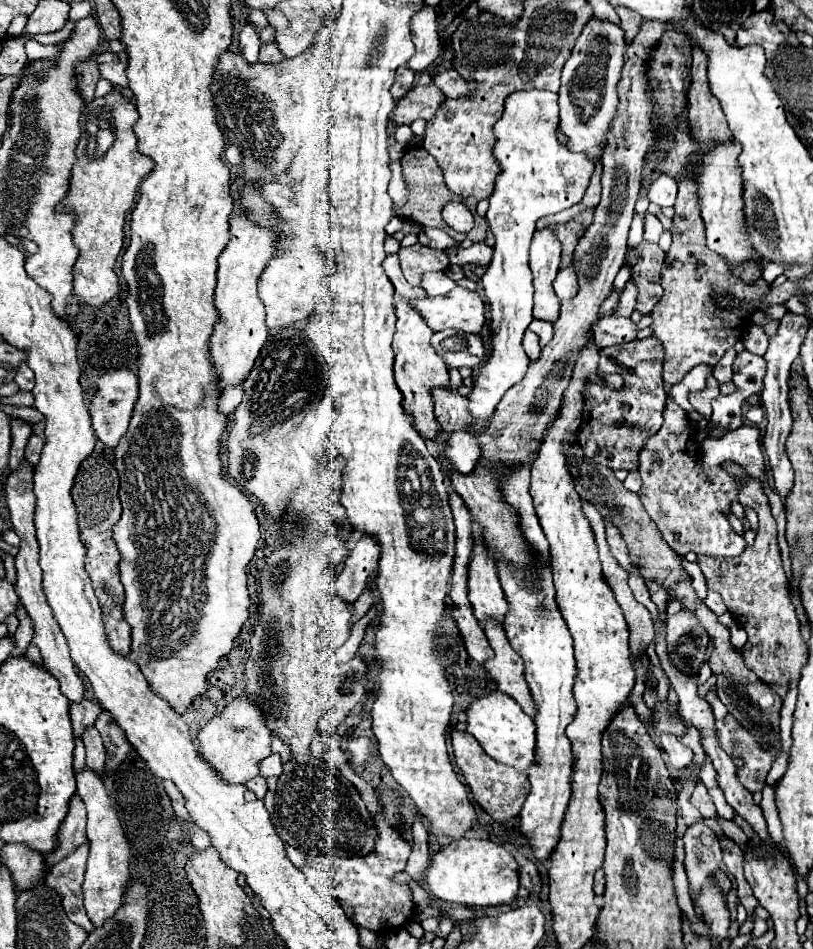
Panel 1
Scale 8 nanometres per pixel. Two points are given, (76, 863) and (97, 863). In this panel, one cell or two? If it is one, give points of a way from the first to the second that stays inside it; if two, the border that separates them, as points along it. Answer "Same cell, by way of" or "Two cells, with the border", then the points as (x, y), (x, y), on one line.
Two cells, with the border (88, 846), (89, 855), (83, 884), (83, 904), (86, 913), (88, 914), (88, 917), (92, 920), (92, 923), (94, 924), (95, 928)

